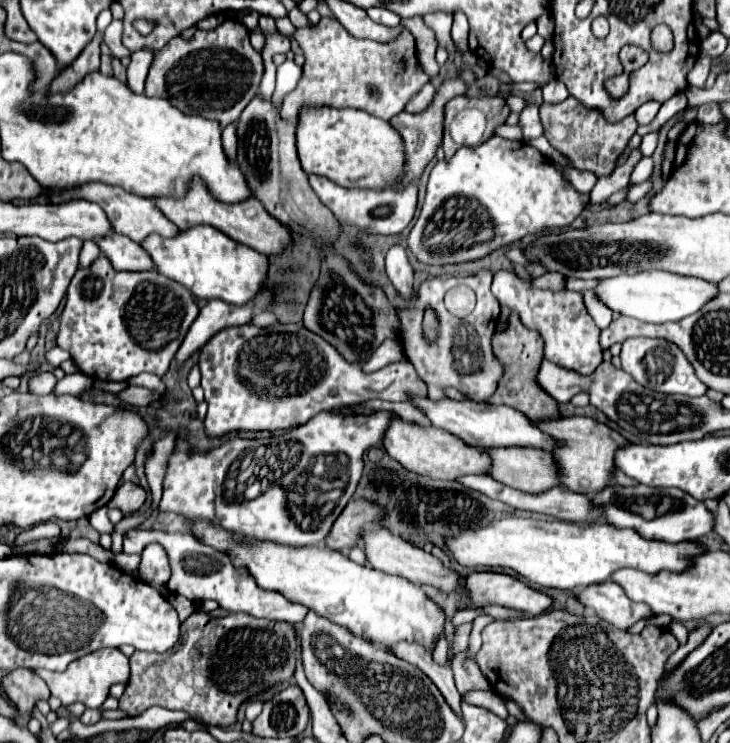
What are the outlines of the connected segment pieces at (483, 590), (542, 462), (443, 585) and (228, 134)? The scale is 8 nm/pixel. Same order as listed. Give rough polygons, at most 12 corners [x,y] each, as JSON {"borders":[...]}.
{"borders":[[[498,572],[466,576],[458,608],[506,606],[528,616],[552,600]],[[478,448],[486,474],[540,494],[560,486],[550,452],[536,448]],[[386,528],[364,530],[368,564],[456,592],[462,578]],[[236,124],[222,132],[222,146],[228,160],[236,160]]]}

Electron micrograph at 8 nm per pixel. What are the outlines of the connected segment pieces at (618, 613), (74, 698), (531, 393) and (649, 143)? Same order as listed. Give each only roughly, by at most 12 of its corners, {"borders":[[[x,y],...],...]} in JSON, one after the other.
{"borders":[[[614,582],[574,590],[584,608],[626,630],[648,618],[646,604],[632,602]],[[104,648],[64,672],[38,670],[64,708],[100,708],[128,682],[128,656]],[[518,316],[492,336],[504,374],[488,404],[534,420],[558,404],[534,382],[542,338]],[[660,132],[646,134],[642,138],[640,150],[644,156],[652,156]]]}

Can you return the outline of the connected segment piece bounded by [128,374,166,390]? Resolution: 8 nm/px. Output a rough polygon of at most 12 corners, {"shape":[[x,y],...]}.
{"shape":[[140,374],[130,384],[166,390],[162,380],[152,374]]}

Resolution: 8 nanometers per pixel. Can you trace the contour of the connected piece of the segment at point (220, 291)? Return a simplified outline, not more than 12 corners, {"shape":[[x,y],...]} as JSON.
{"shape":[[214,226],[150,234],[156,272],[204,300],[242,306],[264,254]]}

